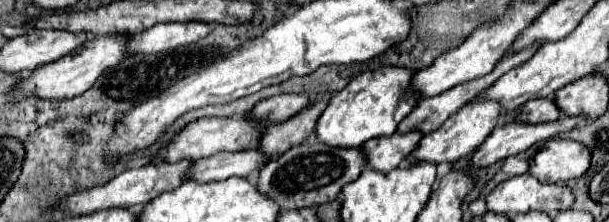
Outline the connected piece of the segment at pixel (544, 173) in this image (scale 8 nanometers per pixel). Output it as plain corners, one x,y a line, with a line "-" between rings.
550,139
530,159
530,175
542,183
564,183
582,177
590,167
592,153
570,139

